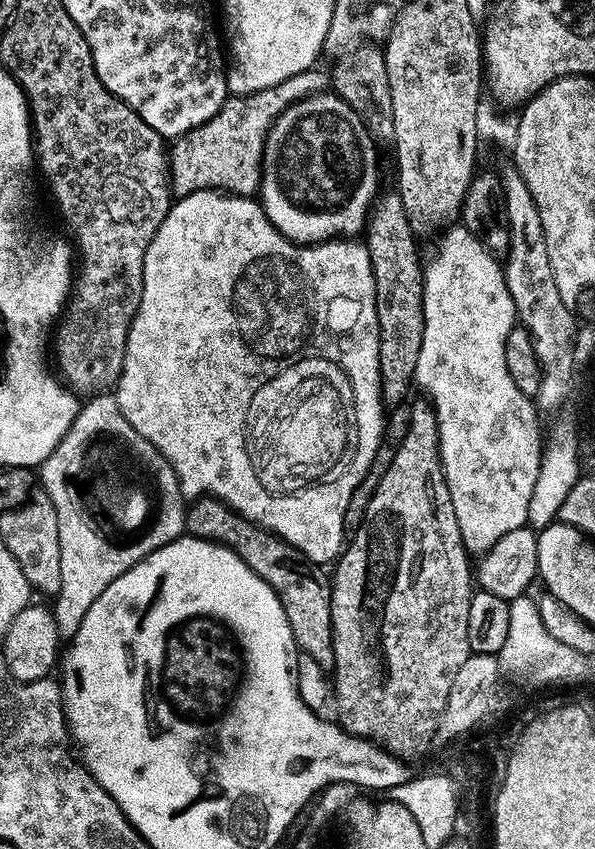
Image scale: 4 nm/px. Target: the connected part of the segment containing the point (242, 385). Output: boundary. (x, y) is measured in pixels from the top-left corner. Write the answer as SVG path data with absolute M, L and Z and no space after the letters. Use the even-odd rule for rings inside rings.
M220 190L194 192L189 196L179 197L173 203L162 226L158 226L158 234L154 234L146 250L142 302L138 302L138 310L128 331L124 365L120 379L114 385L114 395L127 422L130 422L142 437L148 439L168 459L180 482L184 498L195 498L205 494L216 496L248 521L262 525L264 529L281 537L288 545L294 546L313 564L323 566L326 562L333 563L343 549L346 540L344 514L358 484L365 478L378 452L384 430L386 410L380 397L379 341L376 283L367 243L356 238L333 238L322 240L319 244L298 244L285 238L268 221L268 215L255 199L247 195L225 194ZM320 376L326 376L328 382L330 378L334 378L336 382L338 378L344 376L344 380L352 384L352 432L356 432L356 440L348 436L348 444L340 448L340 456L336 456L336 460L332 460L332 464L328 464L324 472L316 472L316 476L292 476L292 480L288 480L288 466L284 464L286 462L292 464L290 458L294 456L294 452L302 454L304 450L316 446L314 414L318 406L312 394L320 388Z

